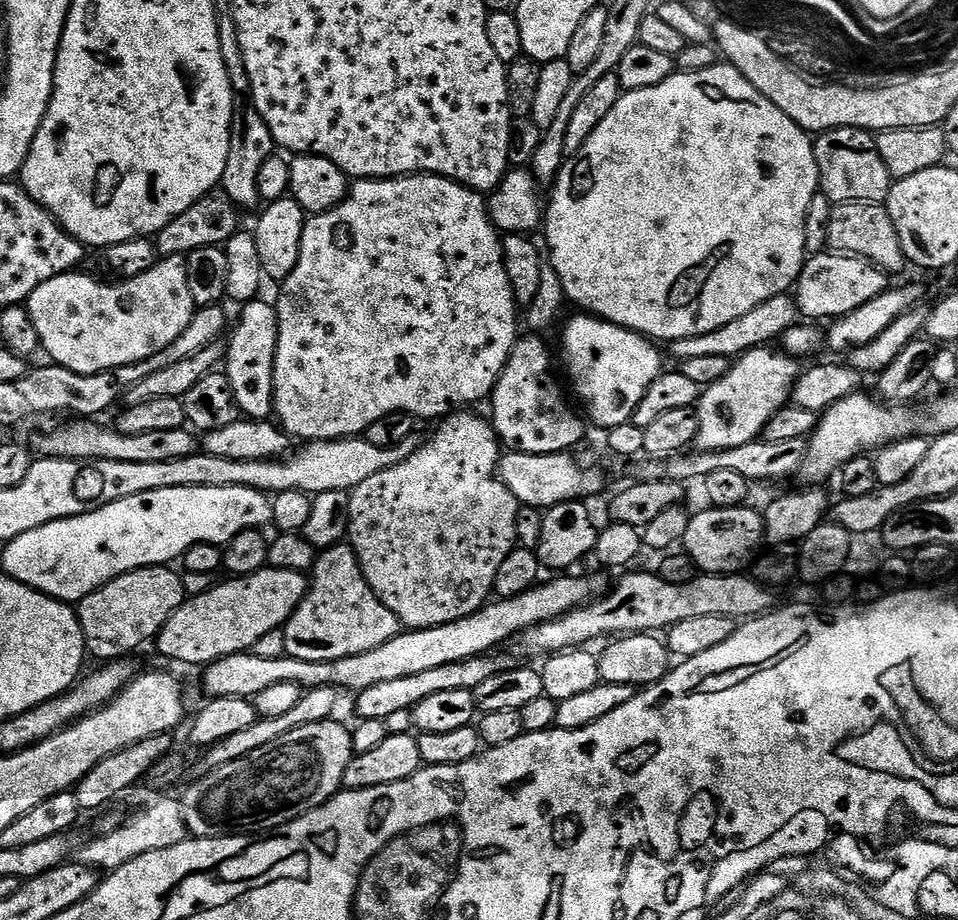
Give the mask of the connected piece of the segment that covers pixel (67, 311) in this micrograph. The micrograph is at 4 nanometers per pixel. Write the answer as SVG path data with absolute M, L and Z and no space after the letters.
M183 256L157 259L146 274L119 282L105 282L95 275L80 274L73 270L50 278L42 282L38 290L31 292L26 301L30 322L34 322L34 330L38 330L43 355L48 355L47 359L53 364L74 370L74 374L98 374L102 370L130 366L166 350L166 346L170 346L170 342L177 340L178 334L190 326L196 313L197 306L190 294L190 285L186 283L186 259Z

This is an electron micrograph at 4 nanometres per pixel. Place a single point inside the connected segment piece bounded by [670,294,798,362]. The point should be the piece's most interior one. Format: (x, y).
(768, 322)

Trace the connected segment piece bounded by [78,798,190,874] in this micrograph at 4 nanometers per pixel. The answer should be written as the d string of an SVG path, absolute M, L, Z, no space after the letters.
M179 799L156 800L145 812L140 812L132 821L121 823L108 836L96 836L79 849L79 863L88 868L95 868L101 874L119 872L126 862L134 862L142 854L150 854L154 850L170 850L170 846L178 846L189 839L190 833L182 818Z

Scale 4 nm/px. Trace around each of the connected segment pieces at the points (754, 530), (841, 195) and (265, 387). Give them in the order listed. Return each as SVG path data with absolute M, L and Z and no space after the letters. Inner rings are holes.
M752 506L738 508L705 507L705 512L695 513L682 545L683 551L704 574L736 574L748 559L757 555L756 547L765 543L764 517ZM753 555L753 556L752 556ZM752 556L752 557L751 557Z
M835 128L819 133L814 140L820 171L819 191L837 204L884 204L894 178L878 154L876 136L861 128Z
M257 298L239 309L240 321L231 329L226 340L226 375L230 378L230 386L234 389L234 398L238 402L241 413L249 420L268 420L276 407L274 398L274 358L278 350L278 318L275 303L267 304L264 298Z

